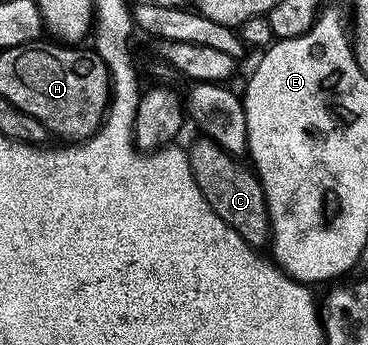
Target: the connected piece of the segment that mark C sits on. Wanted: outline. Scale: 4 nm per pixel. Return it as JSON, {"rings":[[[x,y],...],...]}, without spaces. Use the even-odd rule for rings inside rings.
{"rings":[[[197,138],[193,145],[188,145],[189,165],[191,174],[195,174],[195,182],[207,198],[207,206],[227,222],[235,234],[243,238],[253,248],[264,249],[270,243],[269,211],[263,194],[263,186],[257,180],[257,174],[252,167],[241,165],[242,161],[220,148],[214,140]]]}

